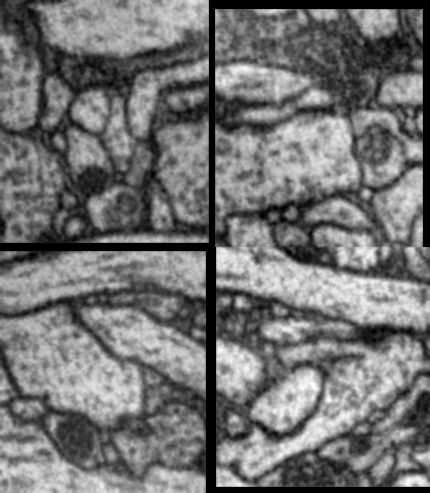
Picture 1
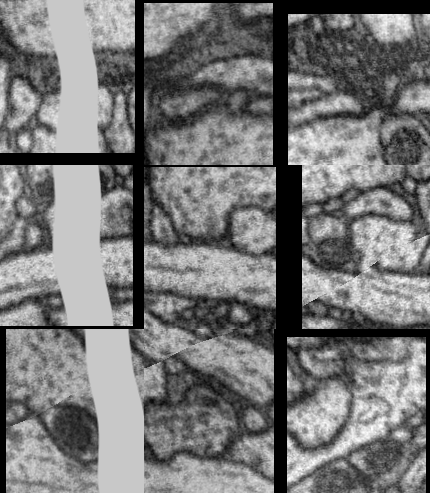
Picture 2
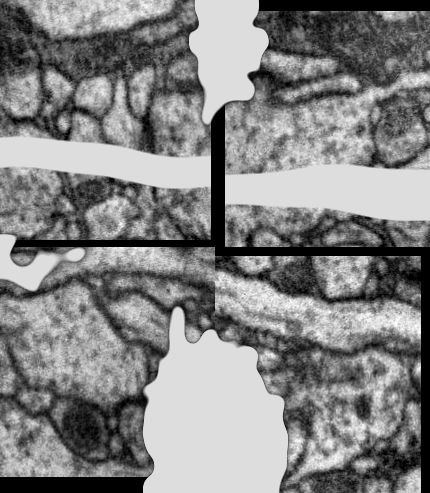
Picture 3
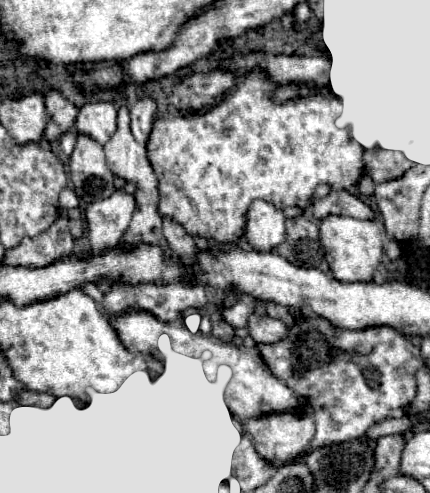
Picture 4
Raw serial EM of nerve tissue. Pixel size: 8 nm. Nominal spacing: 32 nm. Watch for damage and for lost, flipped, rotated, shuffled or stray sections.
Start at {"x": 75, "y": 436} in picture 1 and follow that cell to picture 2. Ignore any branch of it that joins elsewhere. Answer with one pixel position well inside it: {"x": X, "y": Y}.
{"x": 75, "y": 433}

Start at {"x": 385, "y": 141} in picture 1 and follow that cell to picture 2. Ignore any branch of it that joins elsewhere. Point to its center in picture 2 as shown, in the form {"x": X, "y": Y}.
{"x": 412, "y": 161}

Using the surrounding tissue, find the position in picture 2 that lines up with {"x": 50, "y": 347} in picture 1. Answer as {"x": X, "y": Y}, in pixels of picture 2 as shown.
{"x": 30, "y": 351}

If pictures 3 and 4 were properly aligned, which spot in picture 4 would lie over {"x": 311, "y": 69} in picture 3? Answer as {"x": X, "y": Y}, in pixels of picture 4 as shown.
{"x": 301, "y": 73}

